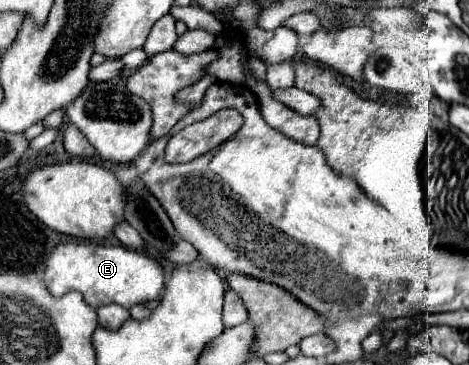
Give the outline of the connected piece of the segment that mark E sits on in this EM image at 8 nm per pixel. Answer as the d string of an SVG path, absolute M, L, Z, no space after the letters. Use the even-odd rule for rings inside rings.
M88 241L86 243L60 243L46 257L44 283L54 297L60 297L68 291L80 291L84 295L84 301L94 309L98 309L102 305L110 305L110 303L116 303L122 307L132 307L142 301L158 299L158 295L164 287L164 271L156 259L152 259L140 251L128 249L124 245L100 245L100 243L88 243Z

